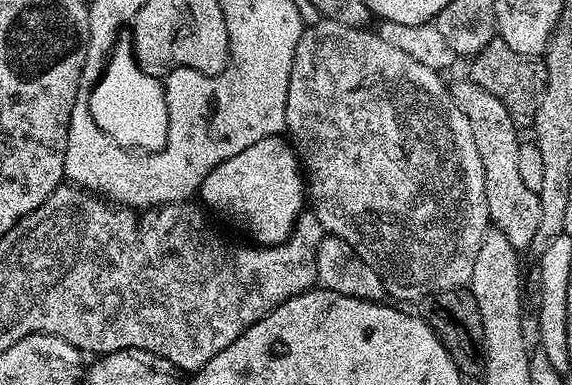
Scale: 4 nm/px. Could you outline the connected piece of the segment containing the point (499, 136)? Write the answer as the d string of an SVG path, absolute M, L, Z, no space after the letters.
M463 78L450 85L451 97L461 106L461 114L469 118L473 130L473 142L477 142L477 154L481 154L481 166L485 170L485 198L491 215L490 223L509 238L509 246L516 250L530 249L537 222L541 222L541 202L539 193L529 190L521 182L517 170L517 154L521 143L515 119L505 110L505 106L489 90L481 90L469 78Z

